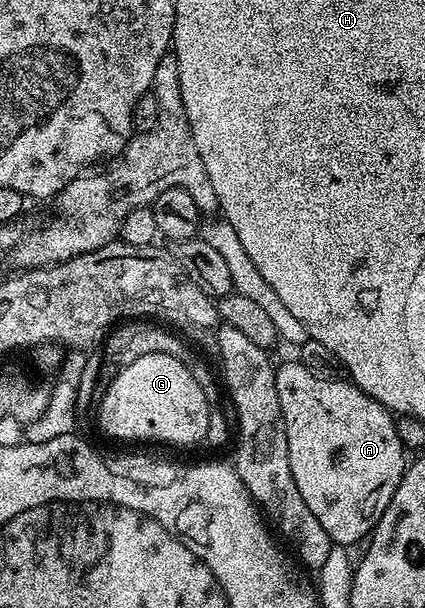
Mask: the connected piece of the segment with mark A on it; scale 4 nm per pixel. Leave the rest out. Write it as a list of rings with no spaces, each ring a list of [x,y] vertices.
[[[296,359],[286,362],[285,365],[282,363],[276,365],[276,382],[278,383],[278,403],[282,403],[282,419],[286,423],[286,447],[290,457],[290,472],[297,484],[299,494],[305,500],[306,507],[310,507],[311,514],[322,523],[323,530],[337,546],[352,547],[355,541],[363,542],[376,528],[378,519],[382,519],[382,511],[386,511],[390,499],[394,499],[394,491],[398,483],[404,478],[406,450],[398,439],[393,414],[384,406],[379,405],[373,397],[366,395],[357,385],[352,384],[351,380],[318,379],[318,375],[310,375],[310,371],[306,371],[306,367]]]

